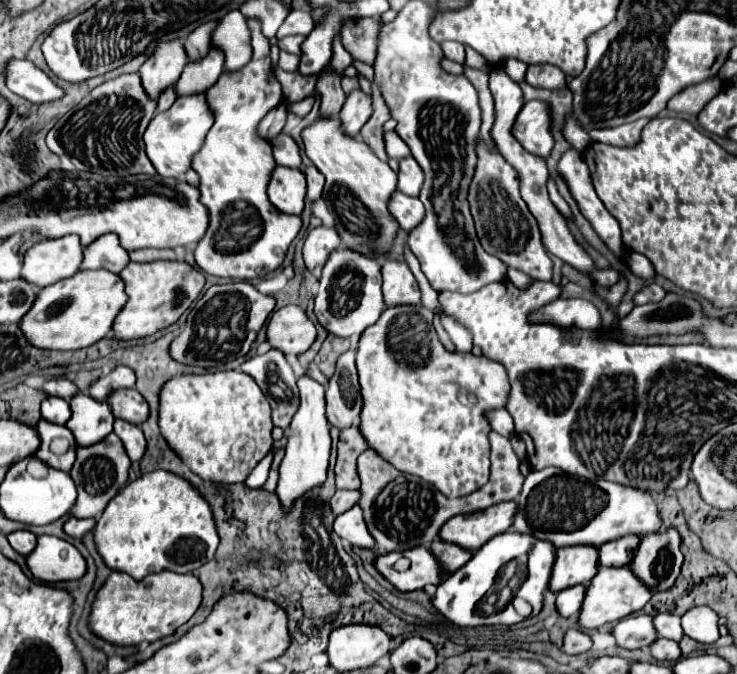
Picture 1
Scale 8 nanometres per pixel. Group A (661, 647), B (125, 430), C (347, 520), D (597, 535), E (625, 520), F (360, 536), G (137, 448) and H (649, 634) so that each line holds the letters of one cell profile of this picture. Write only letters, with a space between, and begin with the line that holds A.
A
B G
C F
D E
H

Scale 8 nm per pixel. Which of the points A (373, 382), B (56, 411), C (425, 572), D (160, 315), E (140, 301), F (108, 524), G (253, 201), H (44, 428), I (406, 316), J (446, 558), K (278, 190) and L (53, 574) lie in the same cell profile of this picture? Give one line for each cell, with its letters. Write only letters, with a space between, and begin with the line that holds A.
A I
B
C
D E
F
G
H
J
K
L

